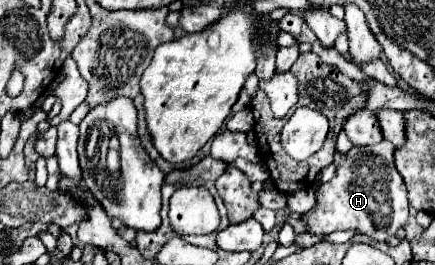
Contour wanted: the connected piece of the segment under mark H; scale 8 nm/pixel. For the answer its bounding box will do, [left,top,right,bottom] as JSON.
[303,140,409,242]

